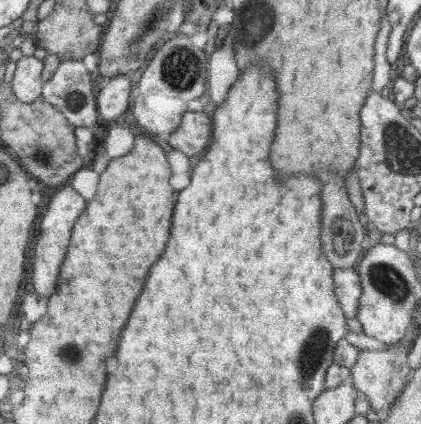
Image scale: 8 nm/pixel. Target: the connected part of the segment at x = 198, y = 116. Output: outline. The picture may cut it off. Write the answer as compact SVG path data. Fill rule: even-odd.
M185 111L181 124L166 136L166 142L190 157L205 152L211 136L212 120L204 112Z

